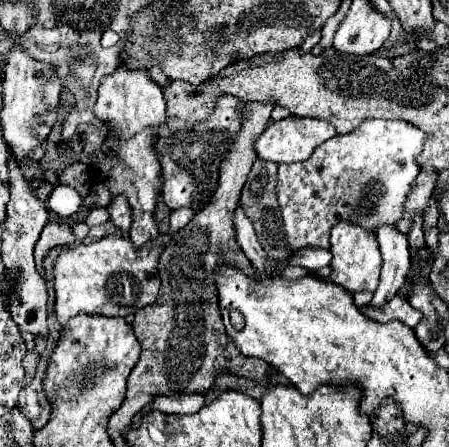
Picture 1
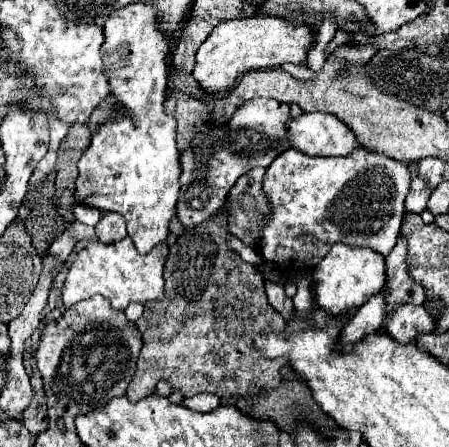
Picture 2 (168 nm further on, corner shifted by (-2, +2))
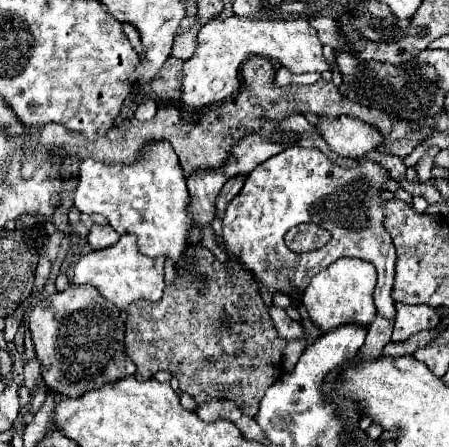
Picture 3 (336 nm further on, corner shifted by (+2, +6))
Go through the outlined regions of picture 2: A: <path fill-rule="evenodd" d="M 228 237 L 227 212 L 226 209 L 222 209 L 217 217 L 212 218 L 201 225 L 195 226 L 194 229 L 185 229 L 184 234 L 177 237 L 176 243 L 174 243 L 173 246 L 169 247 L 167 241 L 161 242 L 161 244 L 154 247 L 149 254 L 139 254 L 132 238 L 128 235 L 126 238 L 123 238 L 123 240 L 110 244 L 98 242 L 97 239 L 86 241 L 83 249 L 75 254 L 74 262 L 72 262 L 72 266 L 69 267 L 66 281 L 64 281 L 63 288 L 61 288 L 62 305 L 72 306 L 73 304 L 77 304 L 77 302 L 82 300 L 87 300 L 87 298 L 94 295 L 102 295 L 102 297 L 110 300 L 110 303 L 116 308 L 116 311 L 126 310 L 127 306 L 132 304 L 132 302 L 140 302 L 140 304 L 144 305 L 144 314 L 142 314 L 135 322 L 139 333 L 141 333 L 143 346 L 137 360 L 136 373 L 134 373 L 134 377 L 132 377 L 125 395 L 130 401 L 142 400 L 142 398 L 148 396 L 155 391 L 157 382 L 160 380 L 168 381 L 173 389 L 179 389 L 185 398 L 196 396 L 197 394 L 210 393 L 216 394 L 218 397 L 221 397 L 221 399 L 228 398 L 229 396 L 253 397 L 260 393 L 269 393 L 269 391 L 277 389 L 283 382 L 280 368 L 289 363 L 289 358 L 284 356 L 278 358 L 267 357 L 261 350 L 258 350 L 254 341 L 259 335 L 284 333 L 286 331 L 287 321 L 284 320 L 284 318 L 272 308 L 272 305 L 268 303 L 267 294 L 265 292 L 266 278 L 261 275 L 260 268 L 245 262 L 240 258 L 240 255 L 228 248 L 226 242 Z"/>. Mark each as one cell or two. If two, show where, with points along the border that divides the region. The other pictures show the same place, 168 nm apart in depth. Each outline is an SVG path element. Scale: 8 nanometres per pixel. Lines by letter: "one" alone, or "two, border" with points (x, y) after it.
A: two, border (169, 247), (162, 273), (164, 294), (160, 298), (150, 299), (143, 304)

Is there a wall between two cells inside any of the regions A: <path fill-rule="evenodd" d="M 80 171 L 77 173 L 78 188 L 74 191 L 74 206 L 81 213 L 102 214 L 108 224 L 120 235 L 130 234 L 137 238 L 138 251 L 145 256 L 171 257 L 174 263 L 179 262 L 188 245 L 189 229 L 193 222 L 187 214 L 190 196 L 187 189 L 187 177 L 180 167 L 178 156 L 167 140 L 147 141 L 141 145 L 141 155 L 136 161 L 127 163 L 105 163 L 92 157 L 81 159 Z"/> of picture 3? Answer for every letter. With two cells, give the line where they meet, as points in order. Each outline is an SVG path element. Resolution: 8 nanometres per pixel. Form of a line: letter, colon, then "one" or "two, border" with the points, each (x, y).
A: one

